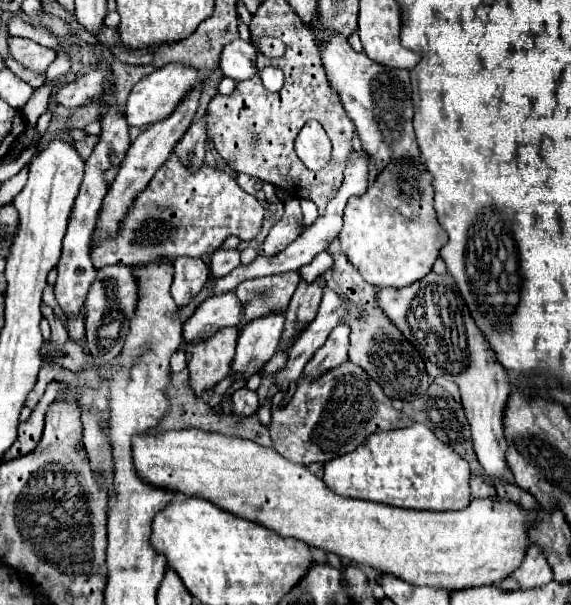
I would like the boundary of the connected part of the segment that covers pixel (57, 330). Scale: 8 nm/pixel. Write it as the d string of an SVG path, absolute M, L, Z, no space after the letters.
M42 305L42 315L48 319L48 323L50 323L50 327L52 327L52 337L50 337L50 341L52 341L54 349L62 349L64 343L68 341L68 331L66 331L66 327L62 325L60 319L56 319L56 315L52 313L52 309L50 309L48 305Z

